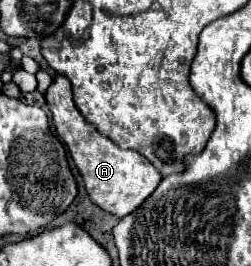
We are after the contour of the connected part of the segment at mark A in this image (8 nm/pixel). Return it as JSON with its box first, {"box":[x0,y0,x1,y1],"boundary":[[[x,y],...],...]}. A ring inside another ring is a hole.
{"box":[46,76,162,218],"boundary":[[[64,76],[54,78],[52,86],[46,92],[46,104],[52,110],[56,135],[70,152],[70,156],[84,180],[88,196],[102,210],[106,210],[118,218],[124,218],[130,212],[134,212],[156,190],[158,182],[162,180],[162,174],[158,174],[154,164],[150,160],[146,160],[142,154],[138,154],[134,150],[122,150],[110,138],[98,134],[98,130],[94,126],[90,126],[78,112],[74,100],[72,100],[72,86]]]}

